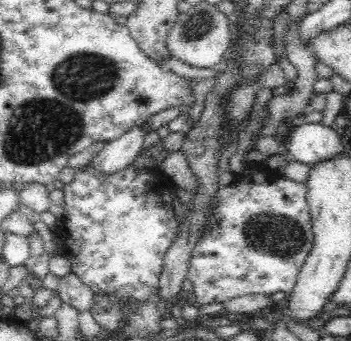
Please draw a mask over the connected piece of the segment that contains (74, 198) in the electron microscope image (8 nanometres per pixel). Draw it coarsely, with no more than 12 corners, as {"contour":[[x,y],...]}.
{"contour":[[77,170],[58,234],[95,294],[147,302],[177,238],[170,189]]}

